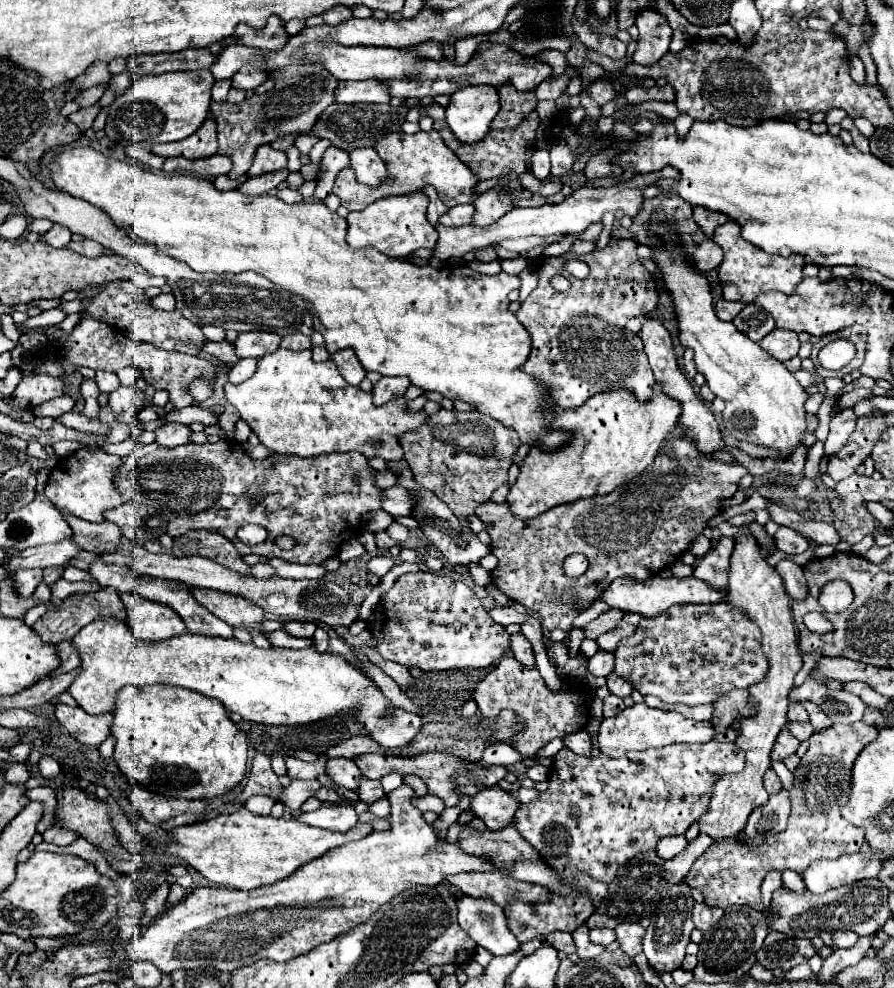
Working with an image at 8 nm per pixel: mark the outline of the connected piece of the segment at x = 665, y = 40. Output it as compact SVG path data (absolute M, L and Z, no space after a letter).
M643 9L637 13L637 29L639 29L639 45L633 55L633 61L639 65L653 65L669 51L671 41L671 25L667 17L653 9Z

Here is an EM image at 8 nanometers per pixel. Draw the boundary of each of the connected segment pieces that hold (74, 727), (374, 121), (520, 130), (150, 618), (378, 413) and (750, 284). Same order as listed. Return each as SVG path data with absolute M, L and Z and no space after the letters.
M55 705L55 717L69 731L69 735L91 747L99 747L111 735L109 733L109 727L113 723L111 713L89 715L81 707Z
M333 103L329 105L323 115L319 117L319 121L315 121L313 129L307 131L307 135L313 135L317 139L329 139L335 147L351 153L351 149L359 149L359 147L373 147L377 137L381 137L383 133L395 133L401 131L401 125L405 121L409 107L393 107L389 103L371 103L371 105L339 105Z
M431 103L431 105L425 105L425 113L435 121L435 129L441 133L445 145L475 173L475 177L479 181L491 179L491 177L501 177L503 173L507 173L507 169L527 171L531 167L531 155L535 151L535 129L539 127L539 115L537 115L537 111L529 113L517 129L489 131L483 141L477 141L473 145L463 145L457 137L453 137L451 129L449 129L449 125L445 121L445 107L441 107L437 103Z
M131 593L121 594L121 601L125 603L125 622L139 639L171 639L187 631L181 617L173 609L167 609L167 605Z
M283 347L263 357L253 377L243 381L241 385L227 383L225 397L231 405L235 405L241 419L259 435L259 441L269 451L283 453L283 455L297 455L297 457L359 451L367 459L381 457L385 461L399 461L403 459L403 449L399 447L399 439L397 439L399 433L417 429L417 425L423 425L423 421L429 417L423 409L417 413L411 413L405 397L397 397L395 401L387 405L375 407L371 401L373 399L371 393L365 393L359 387L353 387L347 381L343 381L333 359L315 363L311 359L311 351L287 351Z
M727 221L715 229L713 241L723 249L723 263L717 267L723 299L727 301L741 301L753 303L753 299L767 291L781 291L781 293L795 293L795 287L803 279L803 265L805 259L799 255L793 257L775 257L771 253L763 253L763 249L747 243L739 233L737 221Z

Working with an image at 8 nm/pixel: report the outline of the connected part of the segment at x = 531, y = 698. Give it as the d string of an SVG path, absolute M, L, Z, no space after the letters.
M507 655L507 657L503 657L501 659L501 663L477 685L477 689L475 689L475 693L473 693L473 699L475 699L475 703L479 705L479 711L481 711L481 715L483 717L495 717L495 715L499 715L499 711L501 709L515 709L523 719L525 719L525 733L523 735L517 735L515 739L513 739L513 747L517 747L521 753L525 753L525 755L533 755L535 751L539 751L543 745L547 745L551 739L555 739L555 737L565 737L567 733L575 733L575 731L579 731L579 729L583 729L585 725L587 725L587 721L589 721L589 707L587 707L587 691L585 689L569 689L567 687L567 683L565 683L565 689L563 691L559 691L559 693L553 693L551 689L549 689L549 685L545 683L545 679L541 677L541 673L533 667L533 669L527 669L527 667L523 667L513 655Z

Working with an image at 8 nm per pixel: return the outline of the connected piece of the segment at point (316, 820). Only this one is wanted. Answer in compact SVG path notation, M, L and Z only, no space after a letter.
M331 805L331 807L319 807L311 813L301 813L299 821L307 823L307 825L317 825L317 827L323 827L323 829L347 831L357 823L357 813L351 805L349 807Z

